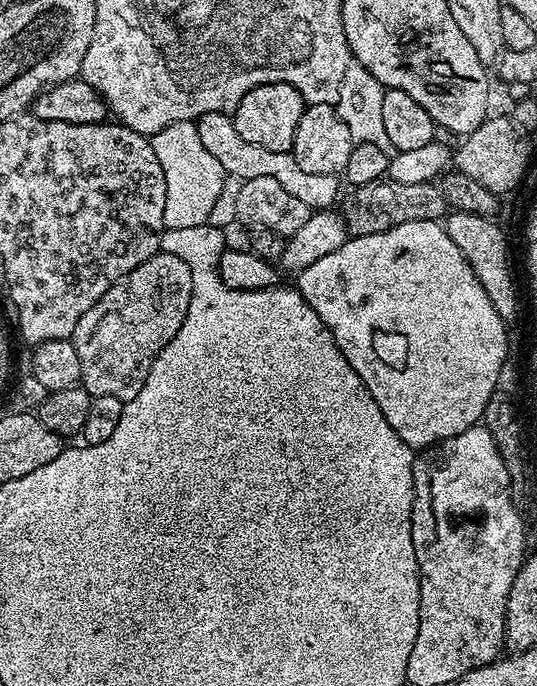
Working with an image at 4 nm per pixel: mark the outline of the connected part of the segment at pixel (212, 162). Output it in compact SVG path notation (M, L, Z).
M183 120L166 126L166 130L151 137L151 142L154 154L158 154L158 163L162 165L162 174L166 174L165 228L209 223L208 215L215 210L216 203L224 192L226 173L218 158L214 158L214 154L210 154L210 150L206 150L206 146L202 144L195 123Z

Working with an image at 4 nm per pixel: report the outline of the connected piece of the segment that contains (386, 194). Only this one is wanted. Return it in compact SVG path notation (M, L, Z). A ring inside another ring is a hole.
M385 178L355 185L351 191L343 197L342 215L352 236L382 234L382 230L394 230L394 226L402 226L402 222L440 222L449 211L443 187L436 182L394 182Z

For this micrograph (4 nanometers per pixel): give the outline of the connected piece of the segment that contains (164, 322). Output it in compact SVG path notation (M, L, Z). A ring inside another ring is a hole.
M159 251L146 258L142 266L134 266L130 274L118 278L118 282L114 282L114 286L110 286L110 290L106 290L106 294L102 294L102 298L98 298L82 318L78 318L71 342L74 350L78 350L78 362L82 362L80 384L89 396L109 396L127 402L138 395L158 354L172 341L174 334L178 334L186 318L186 310L190 310L191 293L190 266L174 254Z

